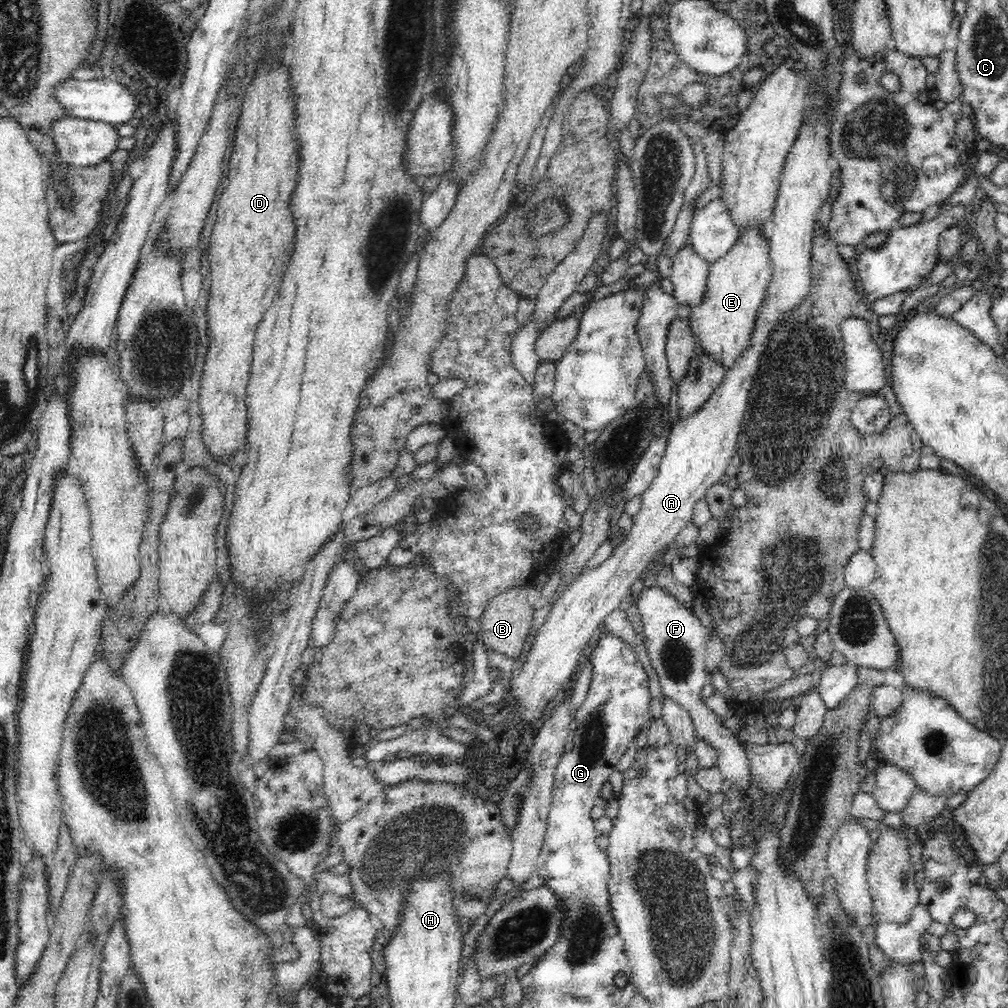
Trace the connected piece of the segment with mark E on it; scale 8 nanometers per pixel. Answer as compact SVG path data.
M748 227L741 232L734 246L718 259L709 264L706 292L702 302L694 307L689 317L695 339L700 348L713 360L720 362L725 370L730 370L734 362L750 348L750 338L754 334L758 310L766 296L772 271L769 259L769 233L765 227Z

